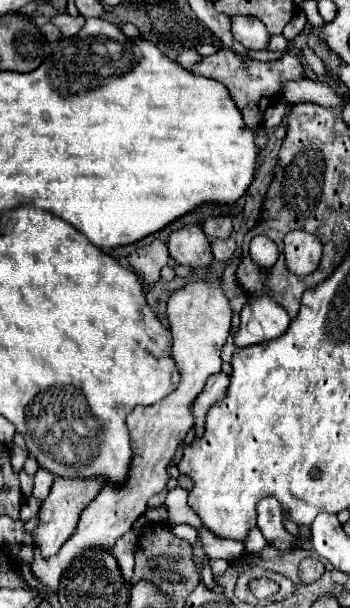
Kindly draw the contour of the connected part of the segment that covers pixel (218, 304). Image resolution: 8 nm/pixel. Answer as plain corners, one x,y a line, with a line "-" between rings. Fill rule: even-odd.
191,282
185,288
171,294
167,302
167,320
169,320
169,330
173,334
173,358
177,360
177,366
181,370
181,384
173,394
159,400
157,404
139,406
127,416
133,462
131,462
129,482
125,484
125,488
111,488
109,484
103,486
103,490
93,500
93,504
89,504
83,510
75,534
67,540
67,544
59,550
59,554
45,560
39,554
39,550
35,550
33,574
53,592
57,592
61,574
75,556
81,556
85,548
111,548
117,542
117,538
129,532
133,522
141,514
145,514
147,500
153,494
159,494
167,486
169,482
167,466
173,460
187,432
193,428
193,414
191,414
193,400
199,396
207,378
211,374
221,372
221,348
229,336
231,314
233,312
229,308
229,300
225,298
219,282

